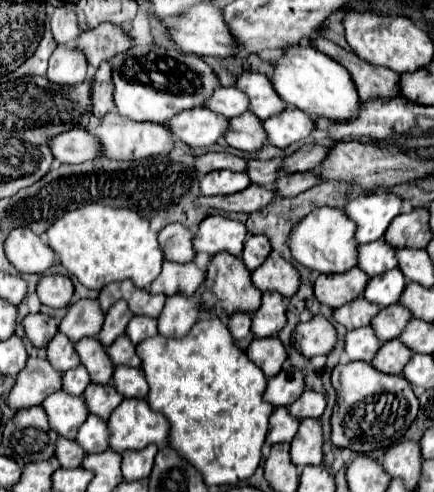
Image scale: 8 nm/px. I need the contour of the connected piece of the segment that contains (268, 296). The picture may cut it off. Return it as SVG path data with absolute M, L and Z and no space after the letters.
M265 292L261 298L261 306L253 312L251 332L255 338L269 338L275 336L285 326L285 306L283 296L275 292Z

